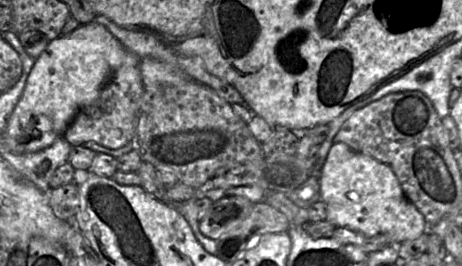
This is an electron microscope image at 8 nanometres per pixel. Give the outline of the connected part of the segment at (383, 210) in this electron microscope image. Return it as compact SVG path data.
M343 142L331 145L319 173L320 197L327 208L326 220L367 236L384 236L389 246L416 239L428 230L424 216L405 196L402 187L386 164L358 153Z

